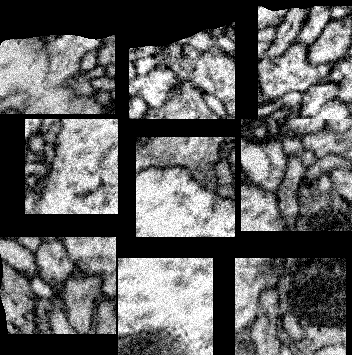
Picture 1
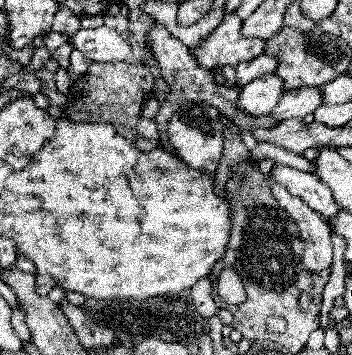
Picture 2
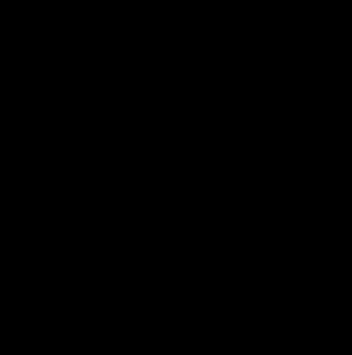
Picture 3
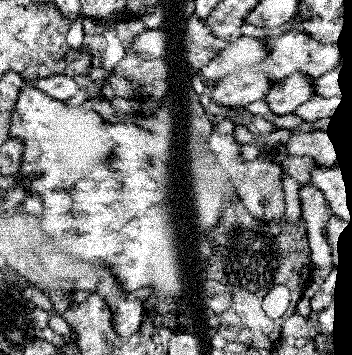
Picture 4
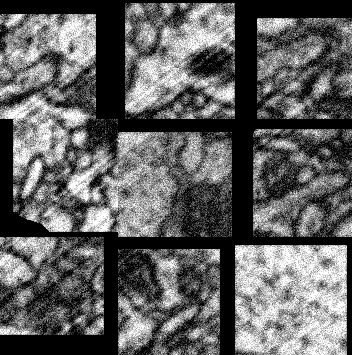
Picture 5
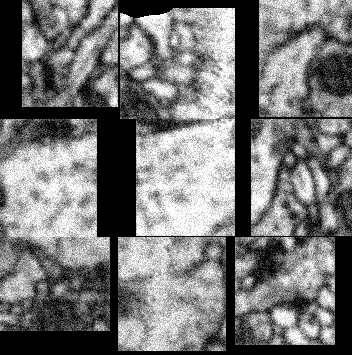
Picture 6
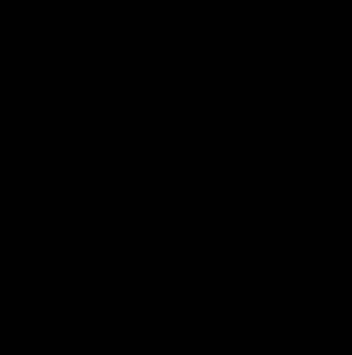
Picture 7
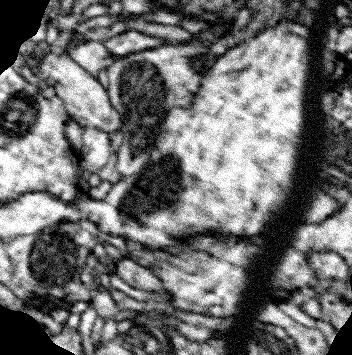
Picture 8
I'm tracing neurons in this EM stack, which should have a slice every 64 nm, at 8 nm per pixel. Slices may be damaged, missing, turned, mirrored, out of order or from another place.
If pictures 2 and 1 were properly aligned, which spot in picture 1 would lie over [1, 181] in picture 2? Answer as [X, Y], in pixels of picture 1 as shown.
[75, 178]

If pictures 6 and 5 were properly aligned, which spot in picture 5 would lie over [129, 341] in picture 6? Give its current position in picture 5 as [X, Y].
[2, 259]

